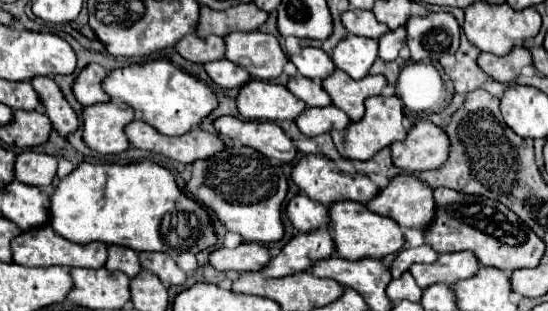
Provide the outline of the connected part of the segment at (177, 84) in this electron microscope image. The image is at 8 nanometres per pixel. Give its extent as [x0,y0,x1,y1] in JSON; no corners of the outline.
[103,61,217,135]

